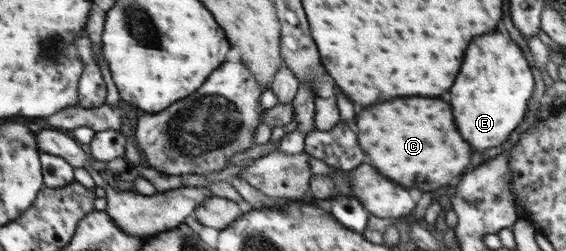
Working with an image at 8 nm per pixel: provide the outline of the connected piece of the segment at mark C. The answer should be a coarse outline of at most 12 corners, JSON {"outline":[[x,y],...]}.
{"outline":[[403,97],[355,115],[383,177],[435,191],[471,149],[439,99]]}

